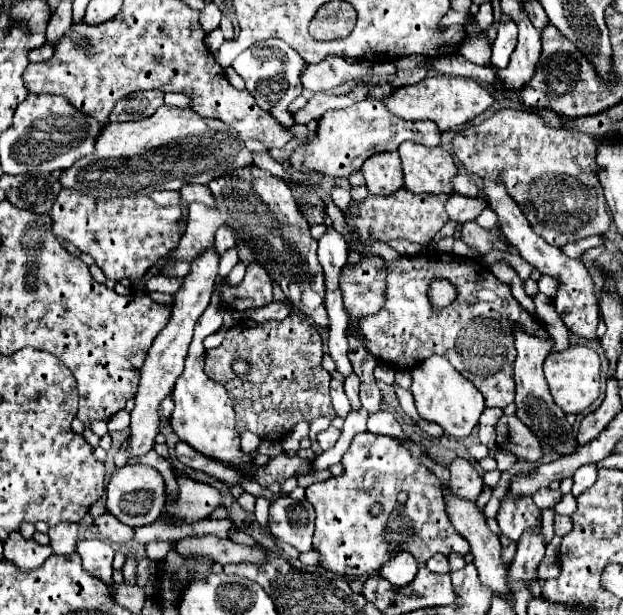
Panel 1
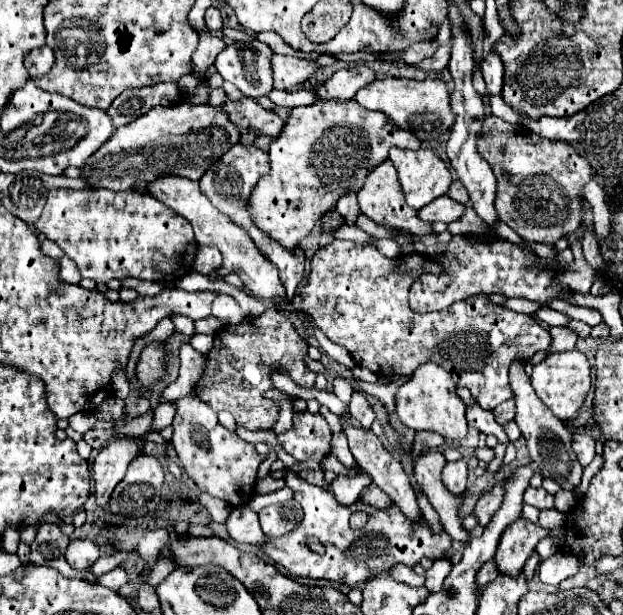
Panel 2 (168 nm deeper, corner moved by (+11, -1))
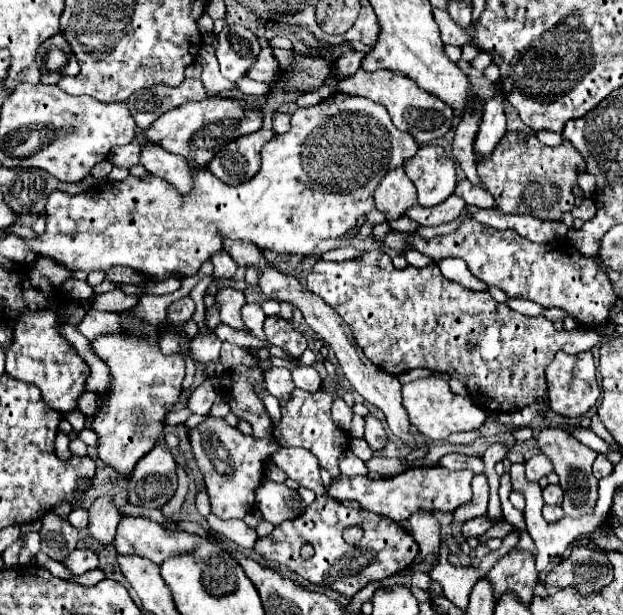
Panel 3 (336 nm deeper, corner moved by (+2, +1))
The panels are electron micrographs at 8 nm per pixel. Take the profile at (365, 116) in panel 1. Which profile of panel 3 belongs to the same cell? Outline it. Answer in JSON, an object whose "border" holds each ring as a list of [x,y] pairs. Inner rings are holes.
{"border":[[[335,93],[333,97],[327,97],[325,101],[321,101],[319,105],[313,105],[313,107],[299,107],[293,115],[291,115],[291,129],[283,135],[275,135],[261,151],[263,155],[263,163],[261,163],[261,169],[259,173],[249,181],[249,183],[243,183],[243,185],[237,185],[237,187],[231,187],[231,185],[223,185],[217,177],[211,175],[209,169],[203,169],[203,167],[197,167],[197,165],[191,165],[193,173],[195,173],[195,187],[193,187],[193,193],[187,193],[187,195],[181,195],[175,191],[173,185],[169,185],[167,181],[151,175],[147,179],[137,179],[133,175],[129,175],[125,181],[105,181],[103,185],[97,185],[95,189],[87,191],[87,193],[79,193],[79,195],[69,195],[69,193],[63,193],[63,191],[53,191],[49,195],[49,201],[47,201],[47,229],[45,233],[37,239],[37,241],[27,241],[27,245],[37,251],[39,255],[47,255],[59,263],[63,263],[67,269],[71,271],[85,271],[85,273],[91,273],[91,271],[103,271],[107,273],[111,267],[115,265],[123,265],[123,267],[133,267],[145,275],[149,275],[149,279],[153,281],[163,281],[163,279],[169,279],[173,277],[175,273],[181,273],[183,277],[189,277],[189,275],[197,275],[199,267],[217,251],[221,251],[223,247],[223,237],[229,237],[229,239],[243,239],[243,241],[251,241],[255,243],[259,249],[265,249],[265,251],[273,251],[273,253],[281,253],[281,255],[307,255],[313,251],[313,247],[323,241],[323,239],[331,239],[331,237],[343,237],[359,217],[363,217],[367,211],[373,209],[373,191],[375,187],[379,185],[379,181],[383,179],[385,171],[391,169],[391,167],[399,167],[403,165],[405,159],[413,157],[417,153],[419,145],[417,141],[413,139],[413,135],[409,133],[403,133],[401,129],[397,129],[387,113],[387,109],[371,99],[365,99],[365,97],[353,97],[353,95],[345,95],[345,93]]]}

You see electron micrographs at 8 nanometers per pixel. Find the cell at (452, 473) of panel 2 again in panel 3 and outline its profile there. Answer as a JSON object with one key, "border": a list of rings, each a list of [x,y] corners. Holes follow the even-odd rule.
{"border":[[[441,465],[435,467],[423,467],[423,469],[409,469],[403,471],[395,477],[389,479],[379,479],[373,481],[365,475],[357,475],[357,477],[333,477],[331,483],[327,485],[327,493],[333,499],[355,499],[361,503],[363,509],[373,511],[377,515],[389,517],[393,521],[403,521],[407,519],[413,511],[425,509],[425,511],[453,511],[457,507],[461,507],[463,503],[467,503],[471,499],[471,479],[473,479],[473,471],[463,469],[463,471],[451,471],[445,469]]]}

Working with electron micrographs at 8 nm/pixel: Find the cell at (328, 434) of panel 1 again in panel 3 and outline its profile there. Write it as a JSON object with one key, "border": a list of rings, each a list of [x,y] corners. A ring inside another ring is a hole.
{"border":[[[295,389],[293,397],[287,403],[281,403],[281,421],[277,425],[273,425],[273,437],[281,447],[303,447],[303,449],[311,451],[317,457],[319,465],[335,477],[335,475],[339,475],[337,459],[349,447],[349,439],[347,439],[345,431],[341,431],[333,423],[331,405],[333,405],[333,395],[323,389],[319,389],[315,393]]]}

